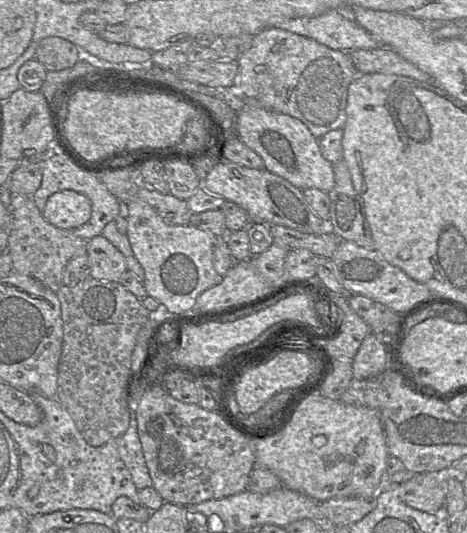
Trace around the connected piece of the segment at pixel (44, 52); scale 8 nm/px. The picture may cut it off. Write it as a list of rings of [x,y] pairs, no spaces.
[[[49,36],[42,39],[36,49],[35,59],[47,71],[60,71],[75,65],[83,58],[83,51],[67,39]]]

